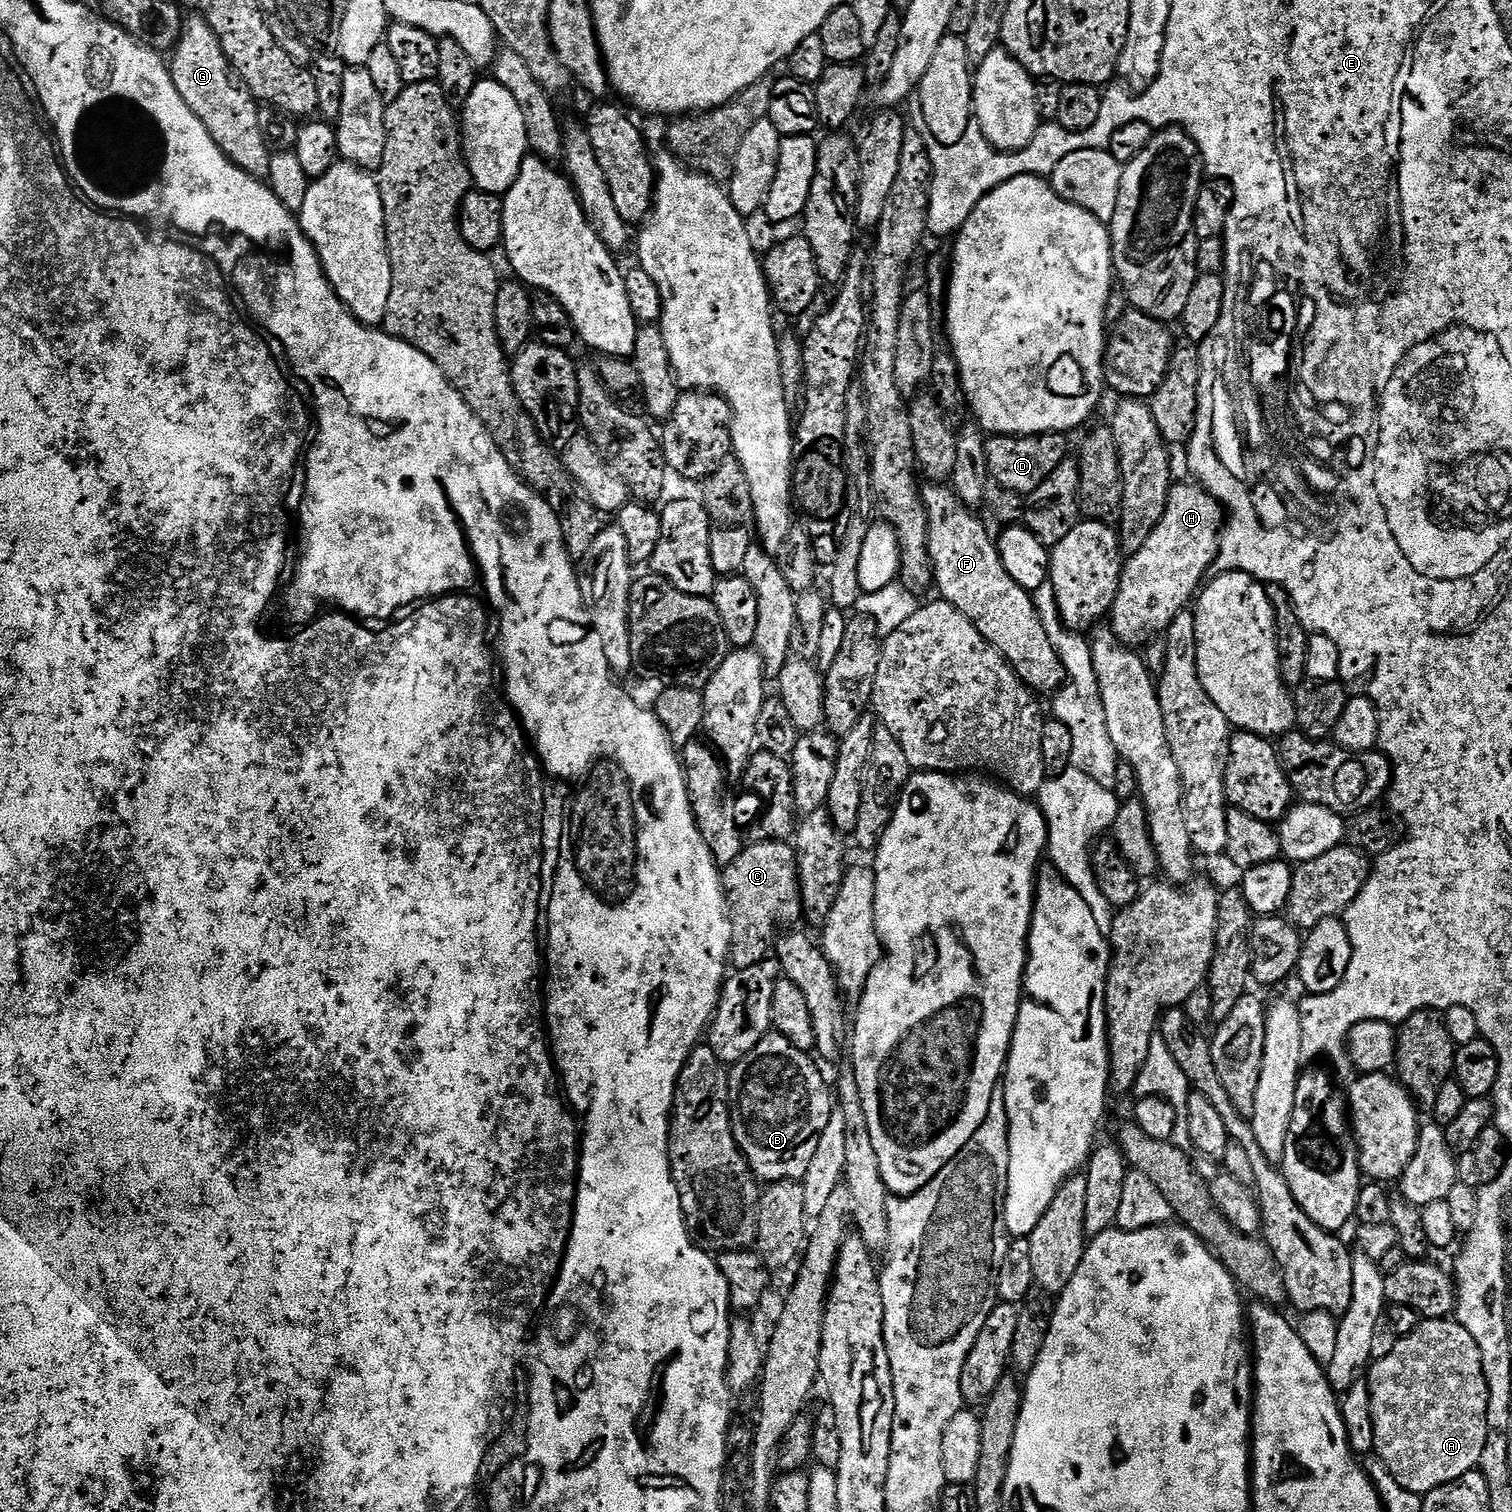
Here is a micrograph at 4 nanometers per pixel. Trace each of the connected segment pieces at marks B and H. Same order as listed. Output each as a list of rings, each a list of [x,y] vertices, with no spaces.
[[[769,1034],[764,1037],[746,1058],[738,1064],[731,1065],[730,1084],[733,1089],[740,1088],[739,1108],[732,1114],[732,1133],[738,1146],[748,1159],[748,1167],[761,1182],[773,1184],[779,1180],[803,1181],[810,1162],[814,1162],[814,1154],[818,1150],[818,1137],[826,1130],[826,1122],[830,1122],[834,1111],[834,1096],[830,1084],[824,1081],[816,1064],[804,1053],[805,1049],[792,1044],[782,1035]]]
[[[1173,483],[1166,510],[1158,526],[1154,526],[1154,534],[1146,538],[1142,550],[1131,553],[1123,561],[1118,594],[1110,613],[1110,627],[1125,646],[1147,645],[1151,632],[1167,633],[1173,618],[1193,603],[1202,581],[1216,563],[1226,512],[1207,489],[1199,483],[1189,483]]]

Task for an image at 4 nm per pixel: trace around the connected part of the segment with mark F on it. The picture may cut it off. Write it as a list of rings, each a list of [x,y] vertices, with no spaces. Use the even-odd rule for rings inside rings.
[[[929,483],[927,487],[923,489],[922,499],[928,515],[928,553],[932,559],[934,588],[935,591],[940,591],[937,592],[939,599],[953,604],[966,618],[970,618],[978,634],[982,634],[986,642],[990,642],[1000,651],[1004,661],[1018,674],[1018,678],[1026,687],[1037,694],[1058,693],[1066,681],[1065,670],[1054,646],[1051,645],[1050,638],[1047,637],[1047,630],[1035,608],[1033,593],[1018,586],[1018,582],[1014,582],[1014,578],[1006,574],[1006,566],[1002,566],[997,541],[984,529],[983,522],[976,517],[977,513],[966,507],[951,487],[933,483]]]

